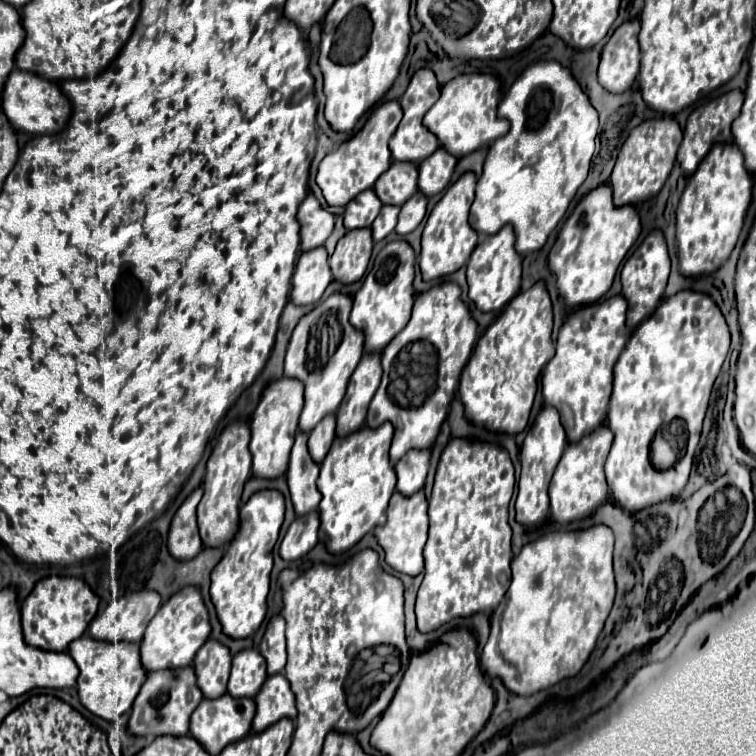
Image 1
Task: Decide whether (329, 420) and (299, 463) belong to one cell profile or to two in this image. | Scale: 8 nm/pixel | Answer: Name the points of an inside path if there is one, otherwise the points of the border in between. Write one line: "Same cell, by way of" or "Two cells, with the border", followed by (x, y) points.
Two cells, with the border (308, 434), (309, 453), (311, 454), (311, 457), (315, 460), (315, 463), (320, 464)

